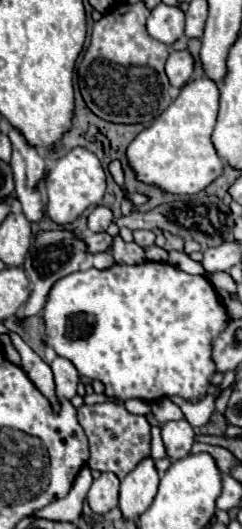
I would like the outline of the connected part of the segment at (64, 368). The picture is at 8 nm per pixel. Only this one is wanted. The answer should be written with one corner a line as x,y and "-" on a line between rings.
56,357
50,363
52,371
54,371
54,381
56,381
56,395
60,399
72,399
76,395
76,387
78,387
78,371
76,367
64,359
64,357

